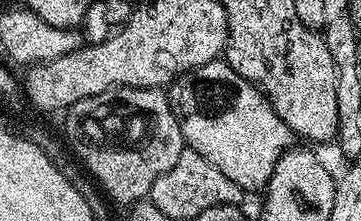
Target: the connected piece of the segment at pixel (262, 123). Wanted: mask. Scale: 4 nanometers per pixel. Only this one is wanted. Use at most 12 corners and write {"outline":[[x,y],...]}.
{"outline":[[224,59],[215,78],[237,84],[223,118],[182,130],[244,192],[264,189],[295,135],[263,90]]}

